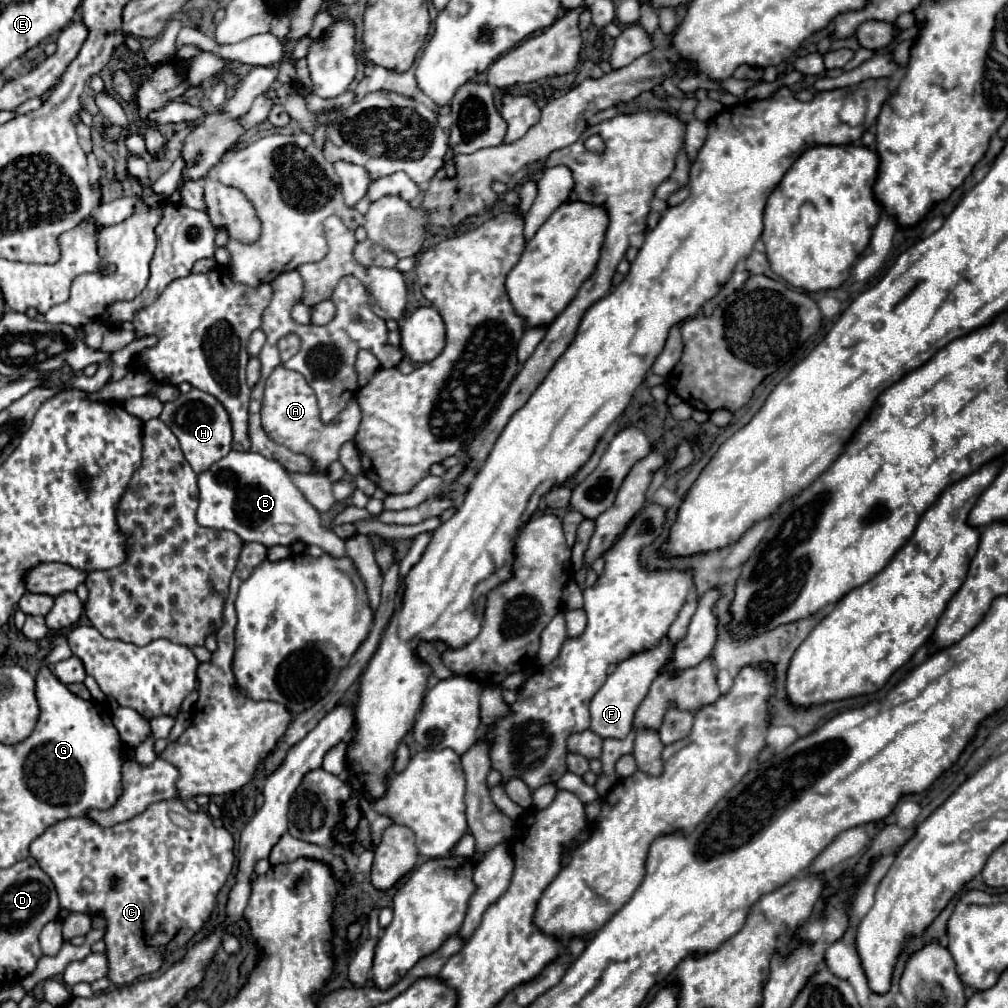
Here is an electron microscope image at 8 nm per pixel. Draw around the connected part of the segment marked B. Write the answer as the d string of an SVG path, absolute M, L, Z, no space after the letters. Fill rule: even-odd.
M229 451L221 461L199 473L199 511L197 521L203 527L227 529L245 543L261 543L265 547L291 545L303 541L319 545L331 557L347 557L345 541L331 529L321 527L317 509L295 487L289 473L273 459L253 451Z

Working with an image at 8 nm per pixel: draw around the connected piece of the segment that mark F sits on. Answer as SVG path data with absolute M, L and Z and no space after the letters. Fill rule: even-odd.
M663 639L655 649L637 653L627 661L619 663L617 669L607 677L603 687L591 699L591 731L597 733L601 739L625 739L633 725L633 715L639 703L645 699L651 681L661 673L663 665L671 657L671 643Z

